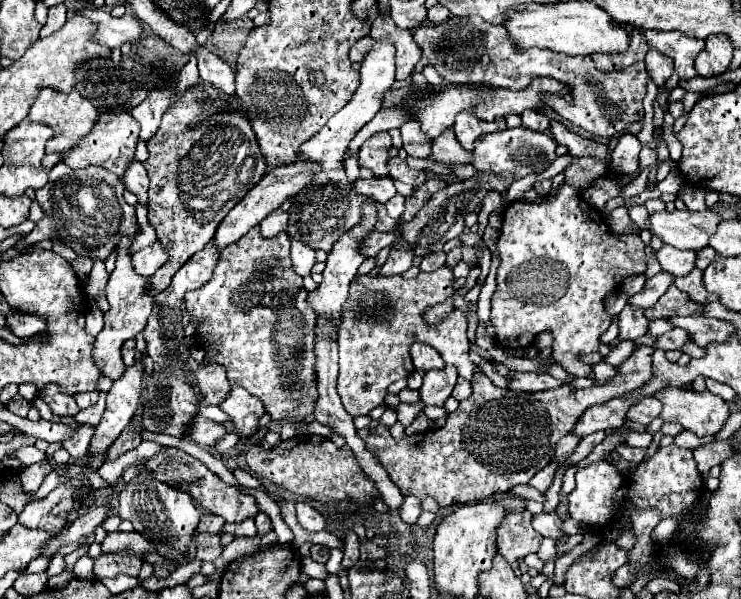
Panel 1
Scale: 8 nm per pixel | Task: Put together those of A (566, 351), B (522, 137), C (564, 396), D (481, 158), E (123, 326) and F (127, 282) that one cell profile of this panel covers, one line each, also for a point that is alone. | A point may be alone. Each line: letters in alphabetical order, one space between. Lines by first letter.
A
B D
C
E F

